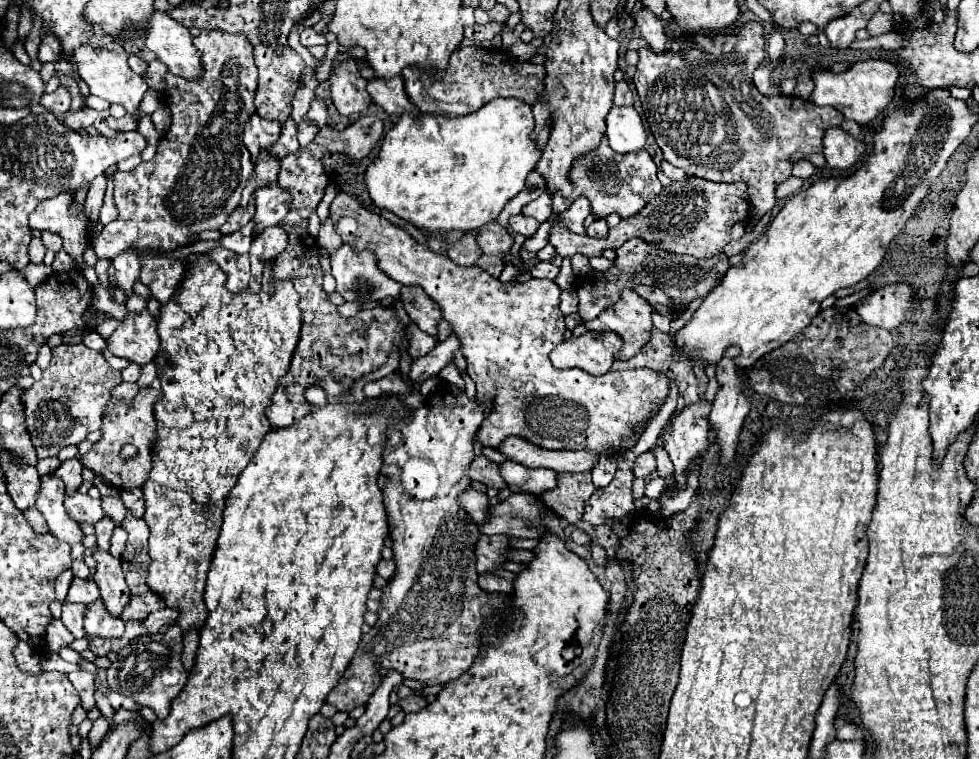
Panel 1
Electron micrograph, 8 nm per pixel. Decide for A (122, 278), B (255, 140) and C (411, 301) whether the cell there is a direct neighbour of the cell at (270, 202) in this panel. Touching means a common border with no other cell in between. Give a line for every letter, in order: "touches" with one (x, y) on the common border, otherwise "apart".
A: apart
B: apart
C: apart

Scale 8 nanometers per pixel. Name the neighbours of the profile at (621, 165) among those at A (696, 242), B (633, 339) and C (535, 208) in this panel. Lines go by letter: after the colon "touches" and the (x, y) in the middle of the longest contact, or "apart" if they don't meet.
A: touches (643, 207)
B: apart
C: touches (551, 204)

